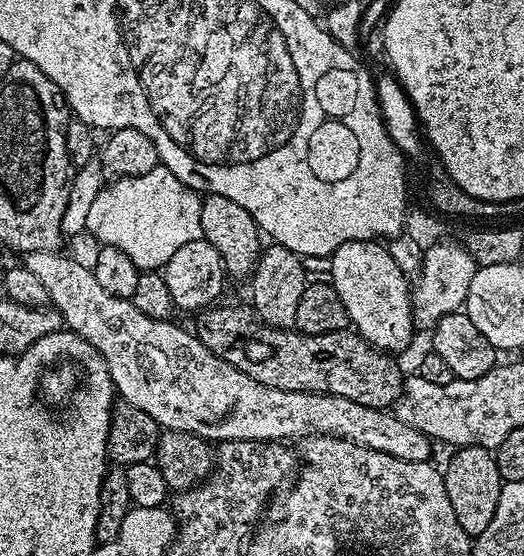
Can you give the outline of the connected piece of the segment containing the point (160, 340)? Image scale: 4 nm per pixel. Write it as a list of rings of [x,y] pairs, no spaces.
[[[30,251],[23,254],[22,268],[31,271],[38,278],[38,283],[46,287],[51,308],[62,315],[64,325],[71,332],[78,334],[86,343],[90,343],[102,355],[106,367],[112,376],[112,388],[119,400],[125,405],[138,407],[138,411],[146,411],[150,419],[160,424],[161,430],[174,432],[190,432],[194,436],[203,437],[209,443],[221,441],[274,441],[283,442],[284,437],[300,437],[305,435],[323,435],[325,437],[341,437],[344,441],[353,441],[374,451],[382,451],[386,455],[394,455],[403,461],[426,461],[433,455],[433,442],[422,431],[410,427],[398,419],[395,412],[388,409],[375,409],[354,403],[345,397],[333,397],[331,393],[299,393],[298,391],[282,391],[274,387],[266,387],[250,375],[238,371],[230,363],[226,363],[218,355],[208,352],[207,347],[196,338],[195,332],[175,325],[175,320],[159,321],[150,319],[150,315],[142,315],[138,307],[134,307],[131,299],[115,297],[110,291],[99,286],[94,279],[91,268],[87,264],[67,257],[64,251]]]

